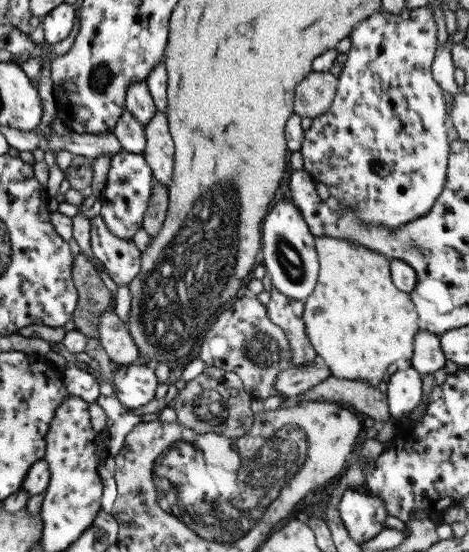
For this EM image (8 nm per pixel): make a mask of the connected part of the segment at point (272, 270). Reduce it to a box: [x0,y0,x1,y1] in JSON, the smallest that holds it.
[261,199,320,301]

